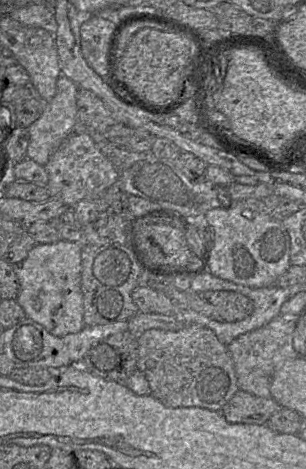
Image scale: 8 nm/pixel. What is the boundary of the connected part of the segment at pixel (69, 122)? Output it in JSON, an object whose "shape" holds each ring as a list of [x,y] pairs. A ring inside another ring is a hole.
{"shape":[[[60,75],[56,84],[56,94],[48,102],[44,102],[44,109],[40,117],[28,127],[29,144],[27,158],[40,165],[45,165],[61,143],[73,133],[77,122],[77,95],[79,88],[64,75]]]}

